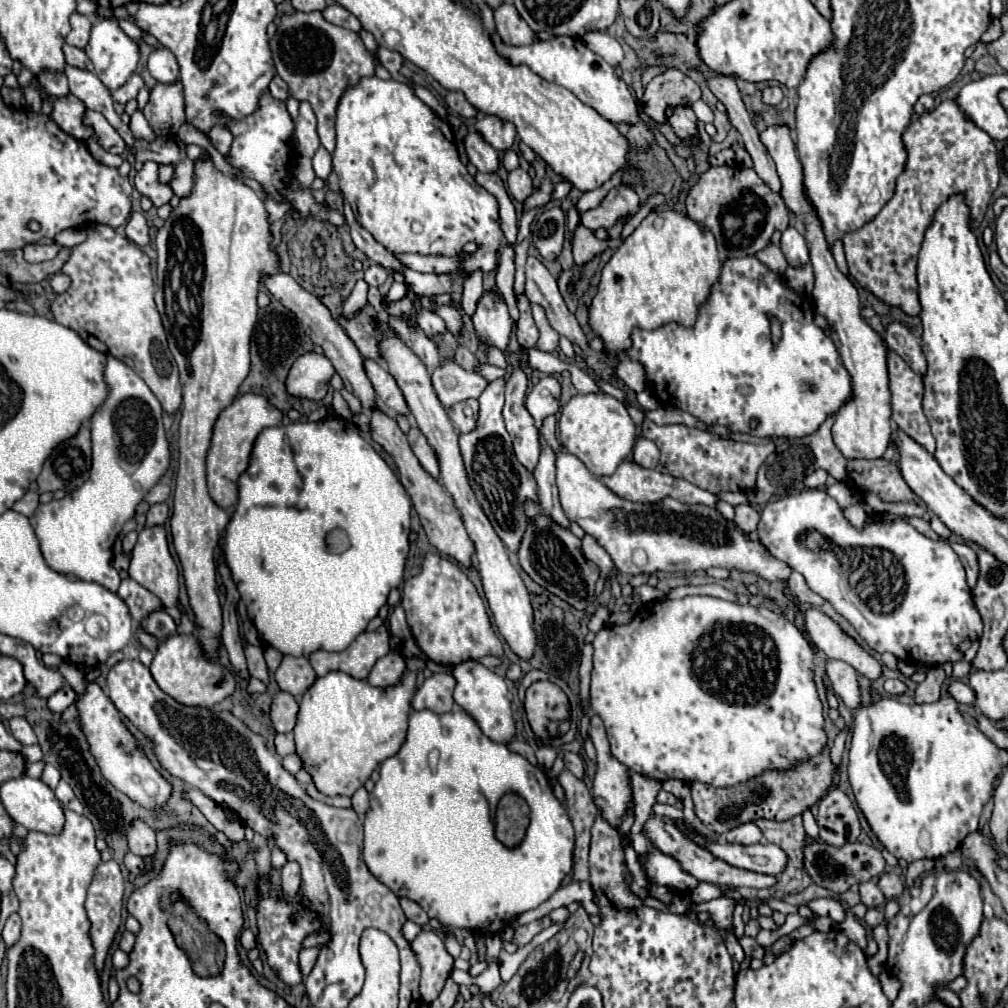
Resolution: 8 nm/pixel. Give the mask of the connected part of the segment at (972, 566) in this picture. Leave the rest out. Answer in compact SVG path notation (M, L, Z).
M946 538L944 542L948 542L952 546L952 550L960 556L964 568L966 568L966 576L968 576L968 586L974 588L976 584L976 578L978 578L978 560L976 560L976 552L964 544L964 542L952 542L950 538Z

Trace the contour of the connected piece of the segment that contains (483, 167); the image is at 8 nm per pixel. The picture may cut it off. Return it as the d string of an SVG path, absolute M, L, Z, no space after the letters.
M470 130L464 138L464 146L466 146L466 154L470 158L470 162L478 168L478 172L496 172L498 170L498 152L488 146L488 142L484 142L484 138L476 132Z

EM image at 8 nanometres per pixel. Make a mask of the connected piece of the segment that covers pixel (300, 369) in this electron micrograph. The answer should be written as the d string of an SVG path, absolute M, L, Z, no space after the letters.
M308 352L300 356L290 368L286 388L292 396L322 400L328 392L330 378L336 374L332 362L324 354Z

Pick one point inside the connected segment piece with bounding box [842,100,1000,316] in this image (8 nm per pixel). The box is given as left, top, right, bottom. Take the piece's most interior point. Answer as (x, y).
(947, 153)

